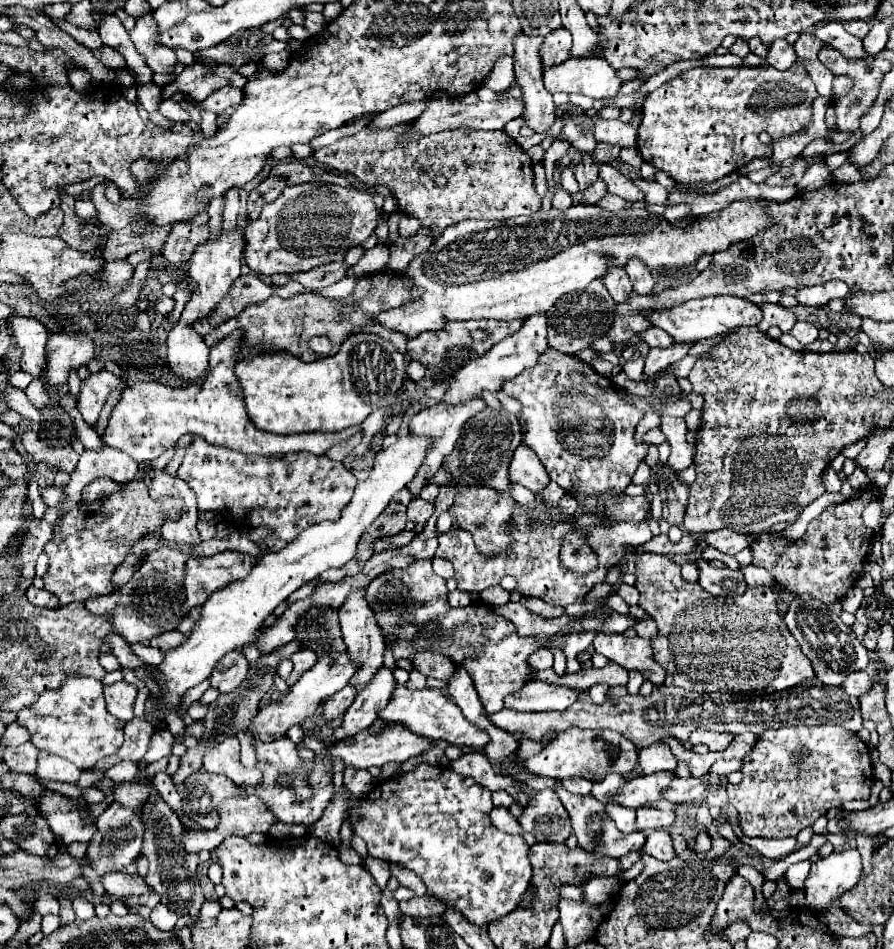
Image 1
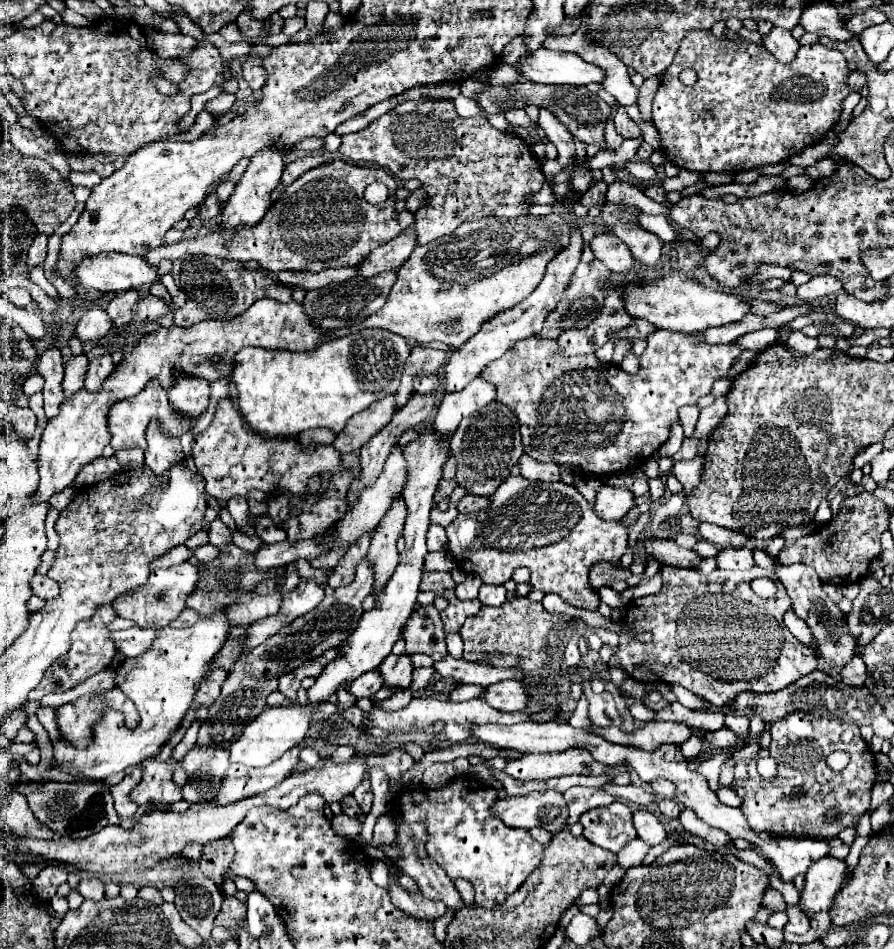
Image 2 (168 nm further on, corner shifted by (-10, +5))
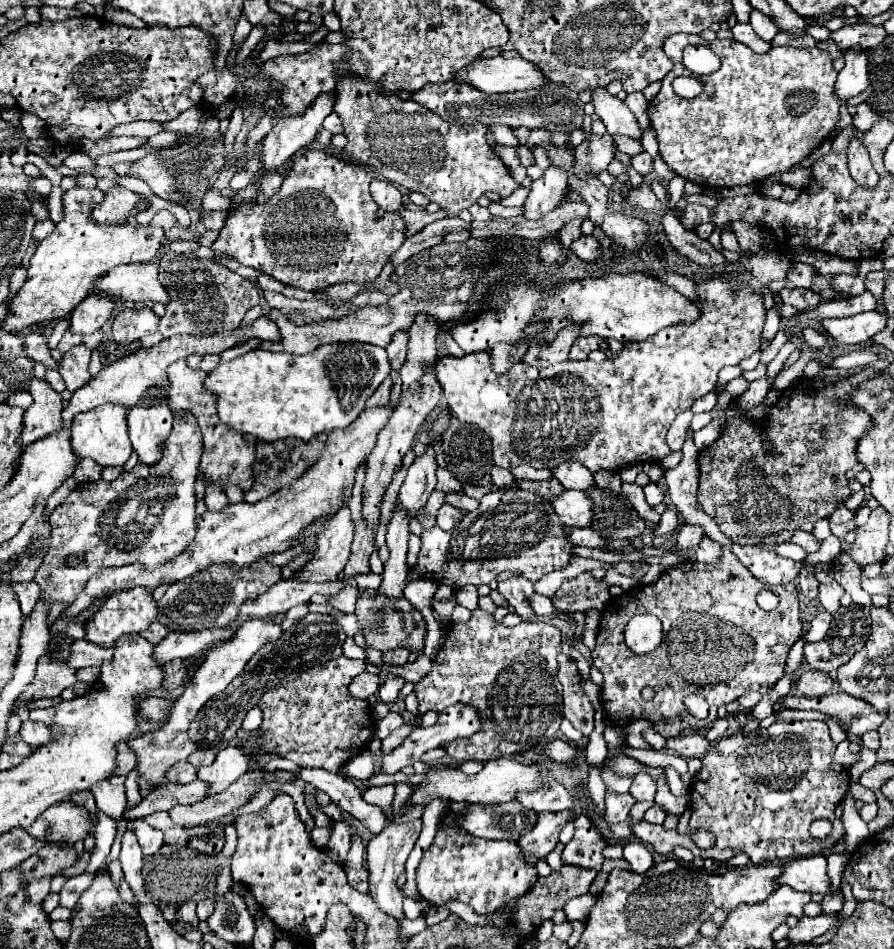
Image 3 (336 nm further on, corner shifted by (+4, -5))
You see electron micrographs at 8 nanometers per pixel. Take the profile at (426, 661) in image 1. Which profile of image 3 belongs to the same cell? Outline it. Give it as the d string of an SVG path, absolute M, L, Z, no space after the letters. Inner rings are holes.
M364 592L364 596L358 598L356 602L356 614L358 614L358 622L360 622L360 632L366 638L366 644L380 650L380 652L388 652L388 650L396 650L396 648L406 648L410 652L422 652L422 642L426 636L426 622L422 618L422 614L418 614L418 610L414 610L414 606L410 606L410 602L406 602L406 598L402 598L400 602L396 602L394 608L388 608L386 616L380 618L378 624L374 624L374 618L378 616L376 610L384 606L384 598L376 598L374 592Z

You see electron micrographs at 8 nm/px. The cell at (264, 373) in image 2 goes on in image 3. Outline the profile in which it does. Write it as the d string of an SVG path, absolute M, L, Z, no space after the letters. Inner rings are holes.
M328 344L304 356L256 348L230 362L222 362L208 374L204 386L216 396L218 416L226 426L264 442L276 442L282 438L310 440L316 434L346 428L360 416L366 398L374 394L386 376L390 376L390 364L384 348L370 344Z

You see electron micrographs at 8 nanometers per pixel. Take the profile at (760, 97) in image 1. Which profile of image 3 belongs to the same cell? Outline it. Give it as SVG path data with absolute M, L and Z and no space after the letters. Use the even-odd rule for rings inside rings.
M674 34L664 42L664 52L672 60L672 70L664 76L662 88L648 104L650 128L656 132L662 160L682 178L704 188L728 188L740 184L760 184L776 172L786 172L790 166L802 162L812 154L830 130L838 124L840 102L834 98L834 84L838 72L832 68L830 54L818 48L772 48L766 54L754 54L748 46L736 40L704 42L700 36ZM706 44L722 62L710 76L696 76L704 90L700 96L686 100L674 94L672 80L676 76L694 76L682 64L682 50L686 46Z

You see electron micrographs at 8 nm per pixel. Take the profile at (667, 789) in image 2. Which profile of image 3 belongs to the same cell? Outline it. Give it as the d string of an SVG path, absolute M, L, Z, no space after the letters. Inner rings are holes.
M638 774L638 776L632 780L630 794L634 796L636 802L642 802L642 800L654 800L654 794L656 794L656 782L654 782L648 774Z

